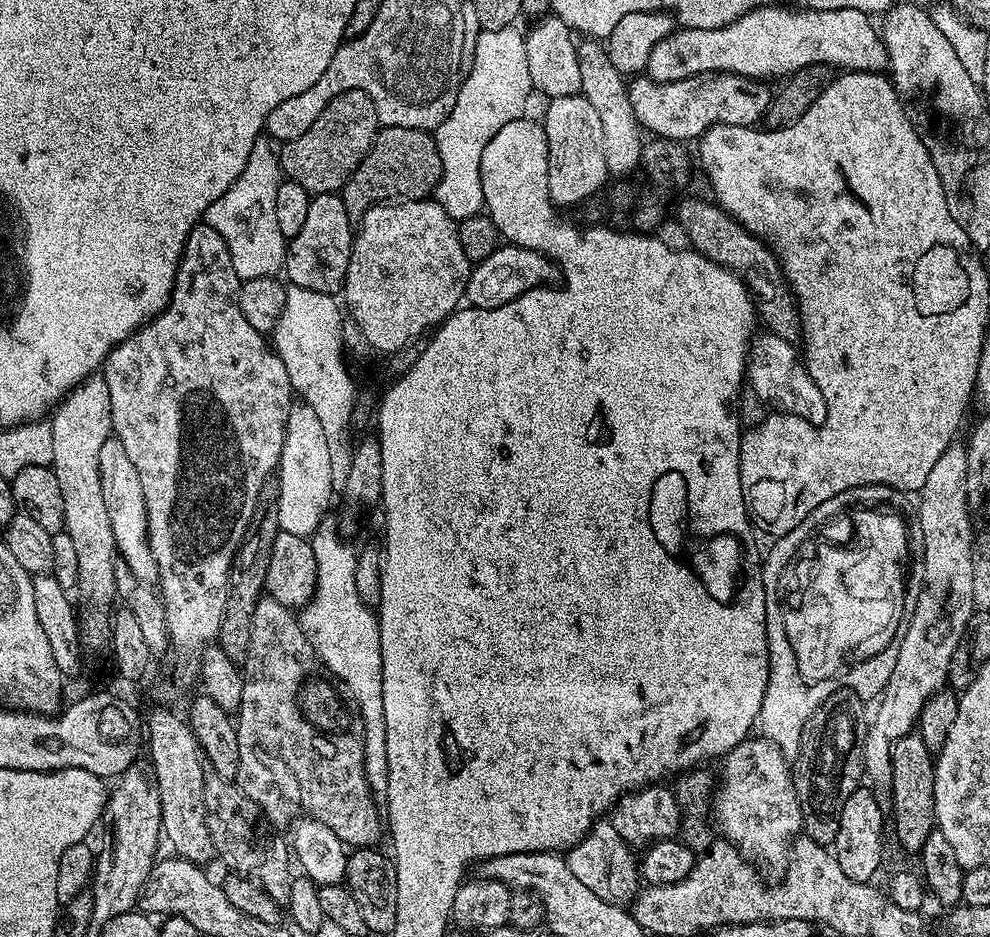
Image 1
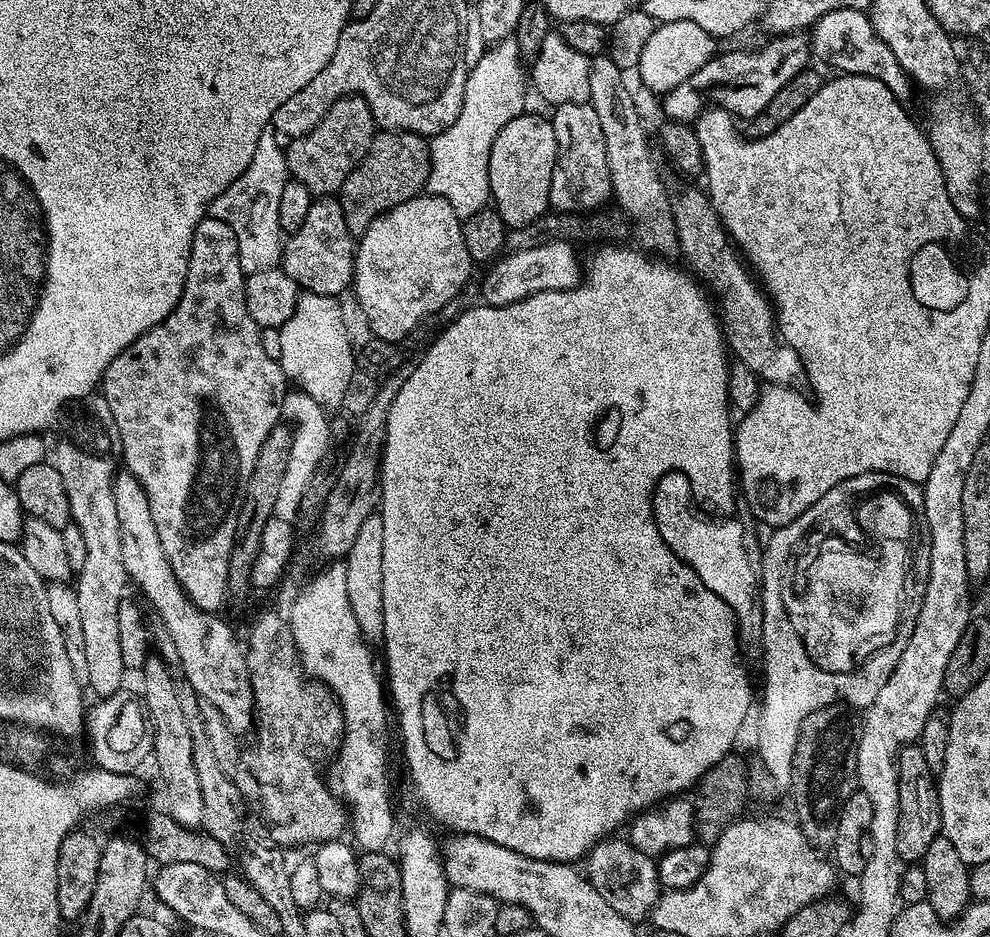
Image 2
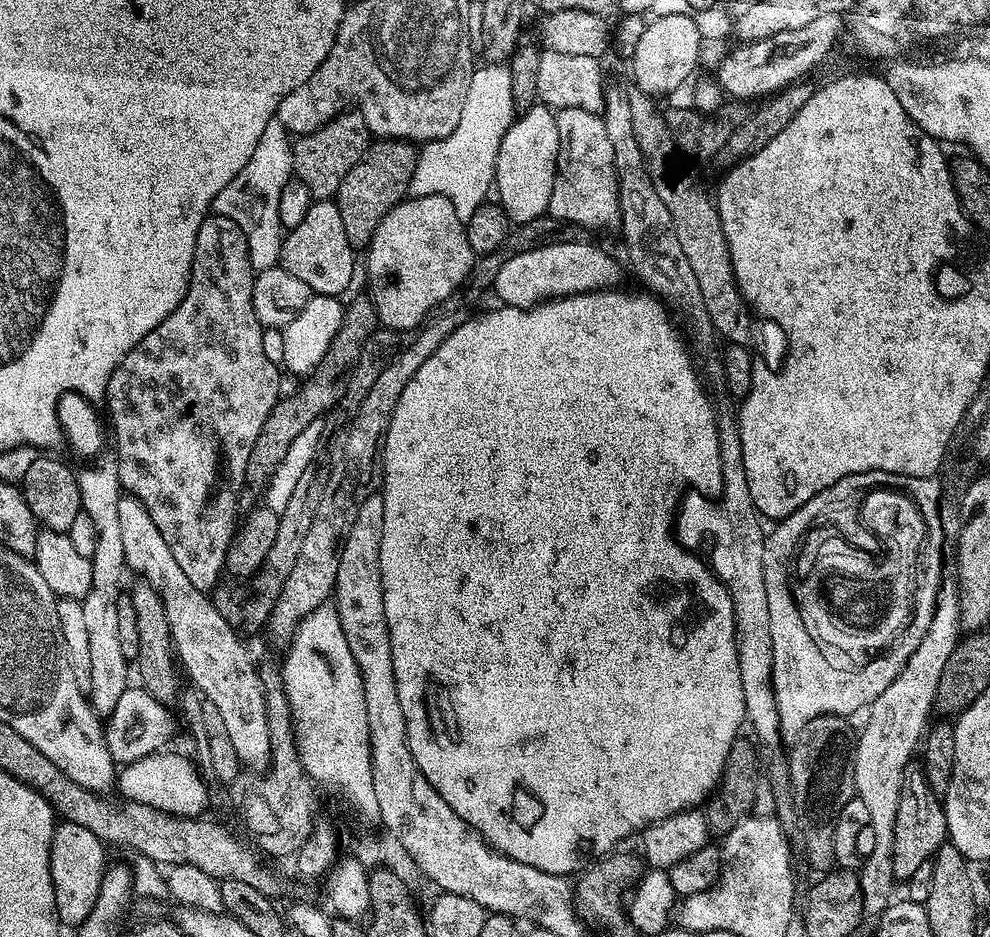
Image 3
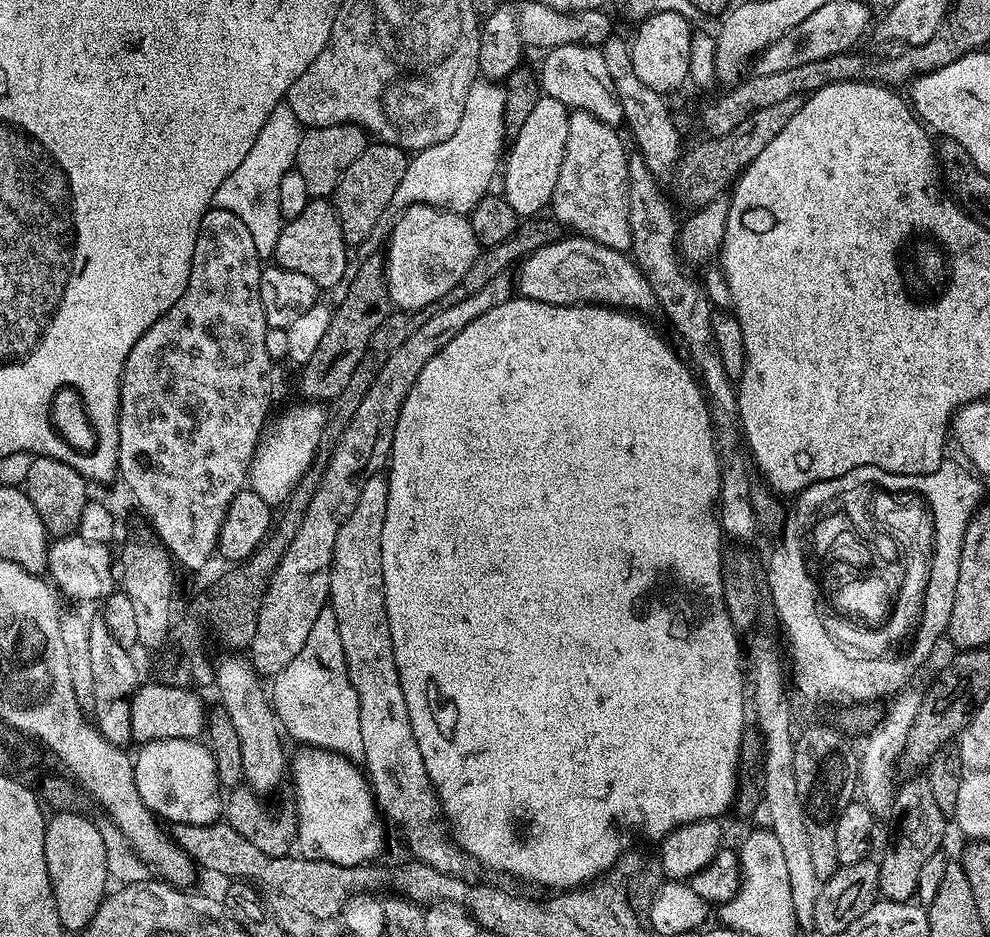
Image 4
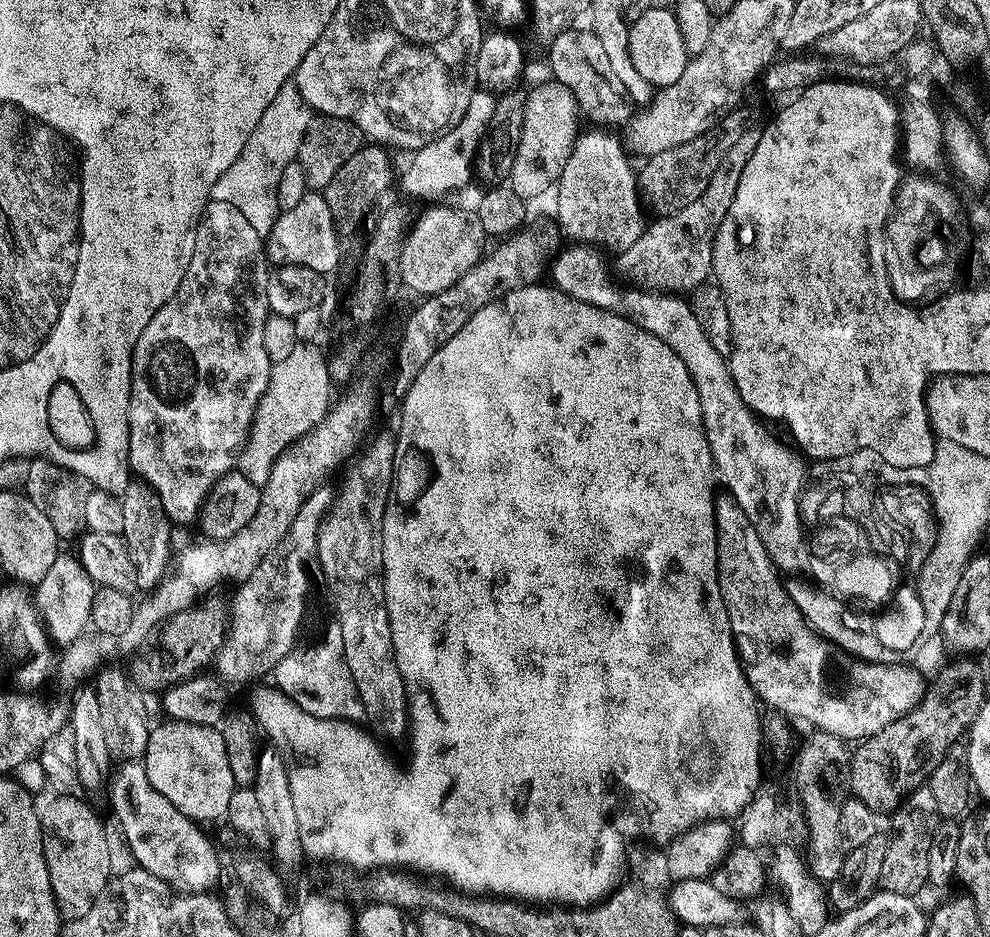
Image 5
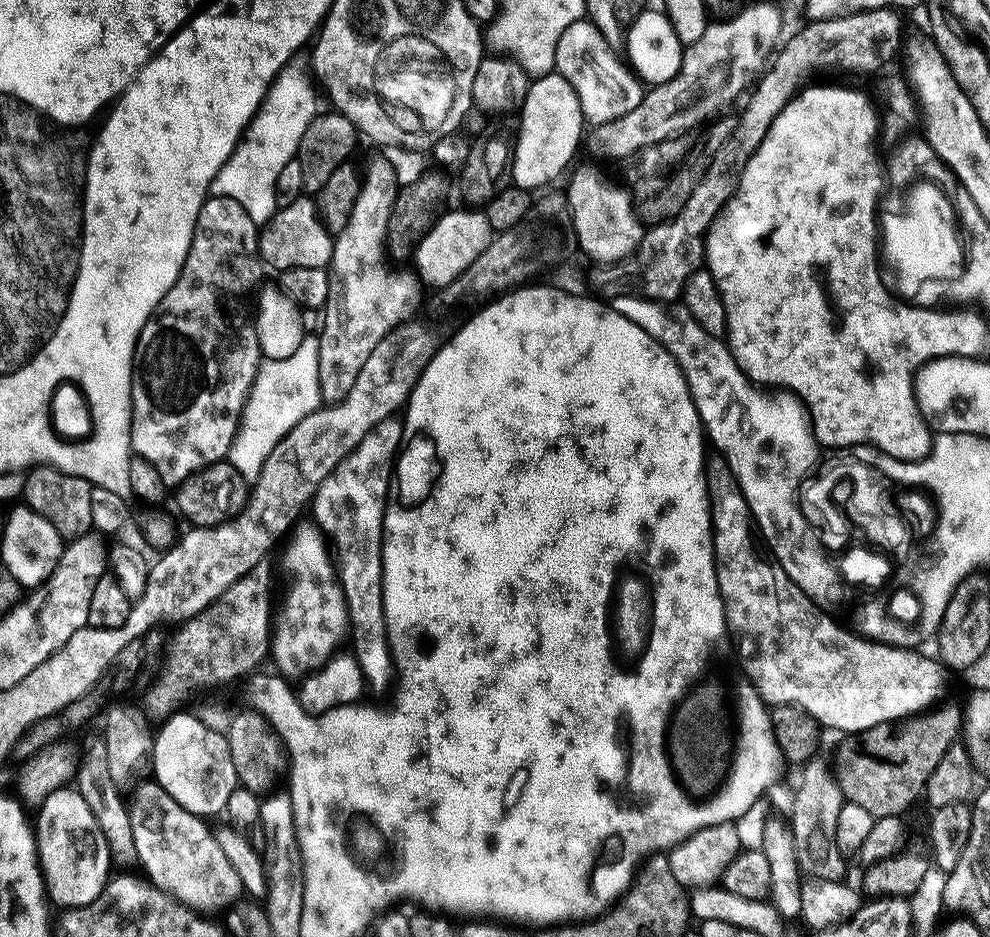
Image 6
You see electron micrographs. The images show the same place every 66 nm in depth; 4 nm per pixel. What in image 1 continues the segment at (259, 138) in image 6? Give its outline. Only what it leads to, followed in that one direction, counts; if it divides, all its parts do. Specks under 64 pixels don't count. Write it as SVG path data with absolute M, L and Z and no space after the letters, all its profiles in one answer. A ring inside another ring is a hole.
M261 138L254 142L254 150L250 150L250 162L246 162L246 170L238 174L234 186L214 202L214 206L208 208L206 222L226 242L230 250L230 258L234 258L234 270L238 274L241 282L250 278L266 278L267 276L276 276L284 267L284 250L286 241L282 230L278 230L278 221L274 214L274 201L278 195L278 186L282 179L280 171L280 158L273 141L268 138Z

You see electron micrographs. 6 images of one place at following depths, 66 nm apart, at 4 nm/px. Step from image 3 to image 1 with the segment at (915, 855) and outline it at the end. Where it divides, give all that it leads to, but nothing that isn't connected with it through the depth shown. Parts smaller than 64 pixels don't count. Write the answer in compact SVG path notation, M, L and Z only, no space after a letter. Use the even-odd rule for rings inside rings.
M919 731L907 732L894 742L890 750L890 770L892 771L892 808L890 804L890 824L896 827L896 838L906 851L919 854L926 846L926 838L937 831L936 811L934 810L934 774L936 762L934 754L926 750Z

